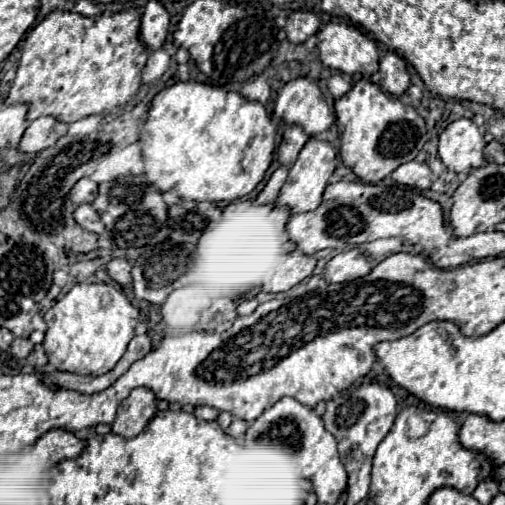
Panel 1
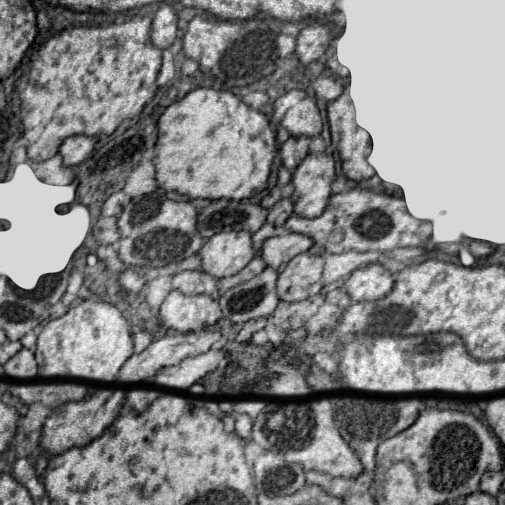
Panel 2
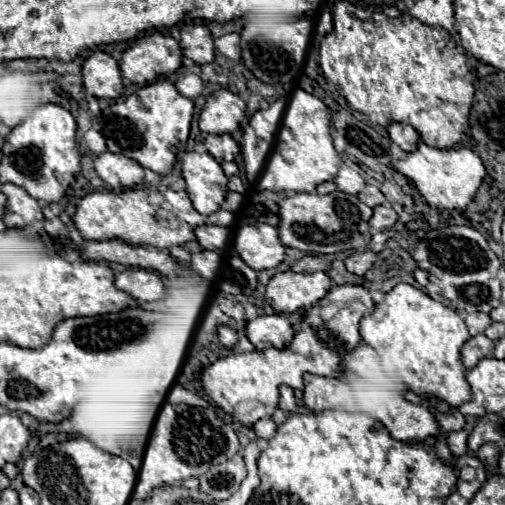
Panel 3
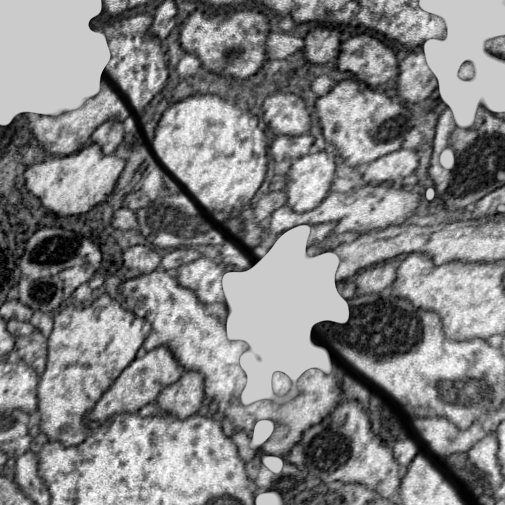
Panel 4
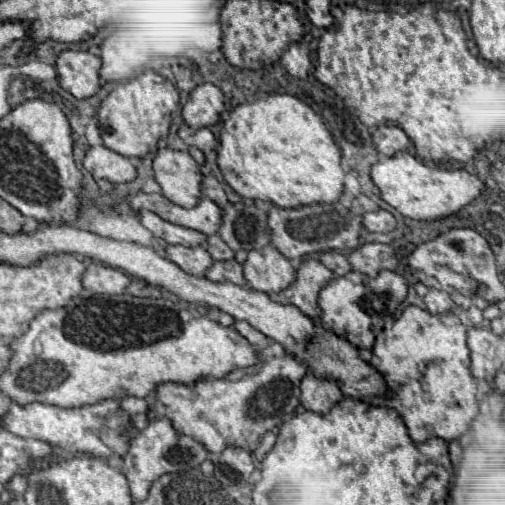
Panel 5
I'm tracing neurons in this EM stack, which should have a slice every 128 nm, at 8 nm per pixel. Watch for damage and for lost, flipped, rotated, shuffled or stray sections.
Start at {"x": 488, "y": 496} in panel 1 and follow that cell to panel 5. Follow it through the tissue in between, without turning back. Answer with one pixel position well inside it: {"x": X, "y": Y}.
{"x": 19, "y": 485}

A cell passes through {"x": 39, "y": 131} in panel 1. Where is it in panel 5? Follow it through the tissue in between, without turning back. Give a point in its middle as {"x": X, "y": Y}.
{"x": 389, "y": 140}

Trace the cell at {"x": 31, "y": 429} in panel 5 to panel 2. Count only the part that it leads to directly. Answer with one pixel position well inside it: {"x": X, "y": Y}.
{"x": 368, "y": 407}

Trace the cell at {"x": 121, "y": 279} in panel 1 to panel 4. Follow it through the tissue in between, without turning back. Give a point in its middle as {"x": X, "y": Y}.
{"x": 140, "y": 257}

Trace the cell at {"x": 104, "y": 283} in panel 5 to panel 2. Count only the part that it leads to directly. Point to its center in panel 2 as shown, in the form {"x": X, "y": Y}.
{"x": 370, "y": 284}

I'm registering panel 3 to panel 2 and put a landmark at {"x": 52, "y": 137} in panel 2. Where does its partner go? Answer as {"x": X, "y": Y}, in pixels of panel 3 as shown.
{"x": 440, "y": 124}

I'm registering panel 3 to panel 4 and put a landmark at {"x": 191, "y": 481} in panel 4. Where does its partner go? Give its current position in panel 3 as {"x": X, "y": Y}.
{"x": 306, "y": 471}

